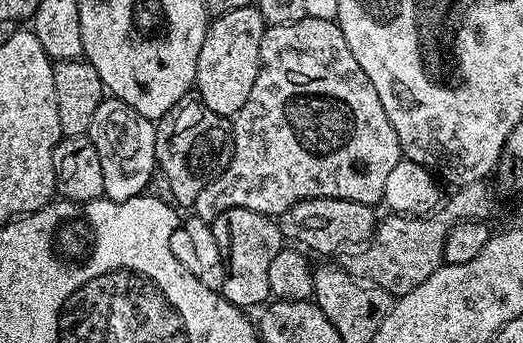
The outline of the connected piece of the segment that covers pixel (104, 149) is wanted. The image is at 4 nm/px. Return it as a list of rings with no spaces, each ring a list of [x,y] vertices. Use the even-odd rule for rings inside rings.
[[[108,96],[102,104],[98,104],[88,137],[101,161],[104,195],[112,202],[134,199],[145,193],[147,182],[136,182],[136,186],[132,186],[132,182],[128,182],[128,174],[120,174],[116,166],[148,166],[148,162],[156,162],[156,153],[148,150],[148,146],[156,143],[156,134],[148,134],[153,127],[155,123],[151,119],[134,112],[128,104],[117,98]]]

